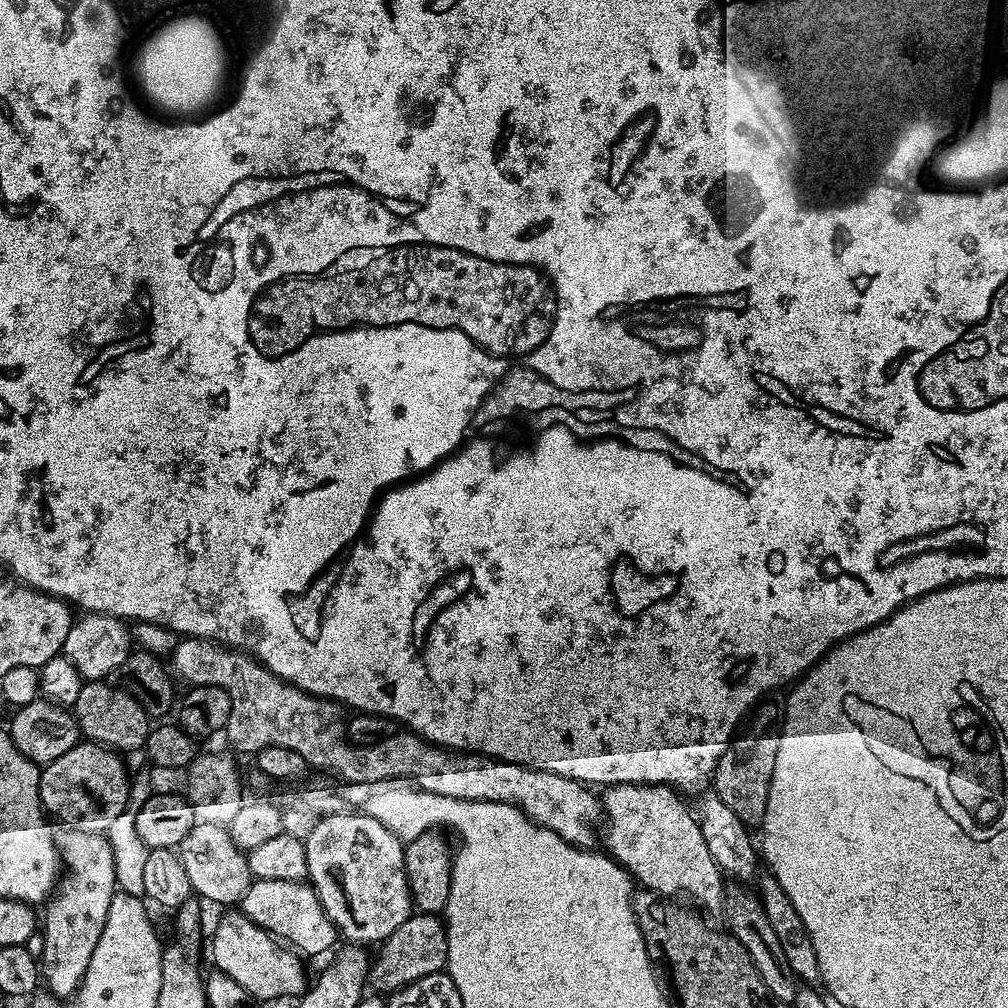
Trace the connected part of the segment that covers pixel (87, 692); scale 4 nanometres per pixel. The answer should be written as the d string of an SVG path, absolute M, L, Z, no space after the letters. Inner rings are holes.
M89 680L78 690L78 698L74 705L75 727L89 741L115 750L120 754L132 752L135 748L143 749L148 743L150 718L142 706L123 688L116 688L104 680Z

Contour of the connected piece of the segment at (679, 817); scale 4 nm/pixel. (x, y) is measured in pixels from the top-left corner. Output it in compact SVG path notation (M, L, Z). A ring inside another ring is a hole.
M614 784L605 787L602 792L603 847L641 889L665 898L683 898L700 910L723 909L726 877L718 862L710 858L700 821L683 800L675 789L665 784Z

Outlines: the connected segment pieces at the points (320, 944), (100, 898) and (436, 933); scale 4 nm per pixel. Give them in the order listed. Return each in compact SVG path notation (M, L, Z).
M253 879L238 908L246 914L246 918L250 918L250 922L262 926L271 936L305 957L320 956L330 951L338 941L334 922L324 913L318 894L312 889L311 883L303 880L282 882Z
M61 827L55 833L56 848L66 871L55 889L54 895L47 901L48 913L42 916L42 931L46 946L38 963L43 983L48 984L47 991L57 998L75 997L76 991L84 981L86 970L90 966L90 958L94 958L94 946L98 946L98 938L102 938L102 930L106 926L106 918L110 910L110 902L117 894L116 875L114 874L114 854L107 835L101 833L80 833L69 827Z
M416 912L408 916L394 934L379 945L380 953L371 961L367 983L380 994L391 994L407 984L426 978L426 974L445 971L448 963L448 943L443 919L431 912Z

